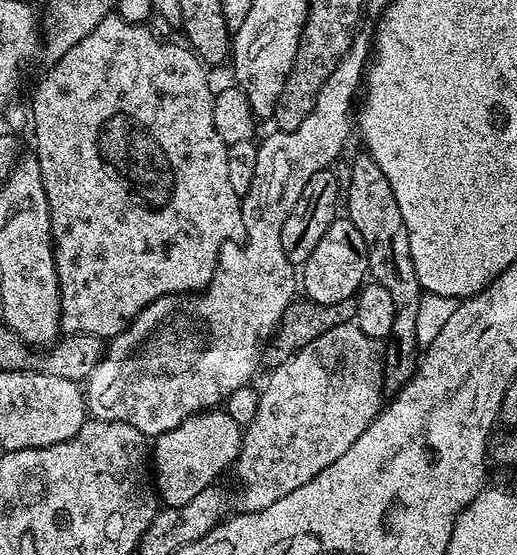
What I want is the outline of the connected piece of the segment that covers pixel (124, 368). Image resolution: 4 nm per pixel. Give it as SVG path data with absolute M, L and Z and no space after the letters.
M358 33L352 38L352 44L346 53L346 57L342 57L342 61L338 63L338 69L334 69L334 73L326 79L326 85L322 85L322 89L314 103L314 109L310 111L310 117L306 117L306 121L302 121L302 125L298 125L298 129L293 131L276 129L273 130L273 135L266 136L262 141L259 140L253 167L253 179L250 181L248 194L243 196L240 204L242 221L244 222L244 230L242 232L244 244L241 247L238 245L239 242L236 241L229 241L224 244L224 248L220 251L220 260L216 262L214 277L203 291L199 293L185 293L183 295L163 295L155 299L146 309L136 315L135 319L128 324L127 329L121 335L117 335L115 339L107 344L104 358L100 360L100 364L92 370L86 380L86 411L91 418L134 425L134 429L138 429L145 437L157 437L160 434L166 433L167 430L172 430L175 426L181 425L182 421L186 421L191 415L219 408L224 400L230 397L230 393L234 393L234 389L247 387L253 382L252 378L255 377L256 370L262 367L262 348L272 338L273 332L279 325L280 318L286 311L286 307L298 295L297 272L296 275L292 272L295 271L294 264L288 260L286 252L282 249L282 225L286 225L286 217L290 217L290 209L294 209L298 197L302 197L302 189L306 189L306 181L310 181L310 177L314 177L314 173L329 170L333 166L332 162L343 153L344 146L348 143L348 138L354 135L354 108L357 106L358 96L361 94L362 84L366 79L366 68L369 62L369 36L367 39L364 33Z

